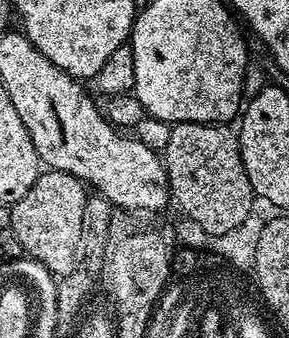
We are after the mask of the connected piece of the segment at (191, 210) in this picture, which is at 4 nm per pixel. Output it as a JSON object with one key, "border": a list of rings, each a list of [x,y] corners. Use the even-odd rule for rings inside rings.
{"border":[[[178,121],[169,130],[167,147],[163,150],[165,173],[169,176],[169,192],[172,200],[182,209],[184,216],[195,220],[203,231],[211,235],[233,233],[251,210],[255,194],[247,179],[247,171],[243,167],[241,148],[237,142],[237,134],[228,124],[206,123],[204,121]]]}

